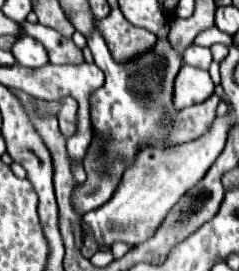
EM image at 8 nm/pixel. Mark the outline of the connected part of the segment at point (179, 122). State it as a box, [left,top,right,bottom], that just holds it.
[168,94,220,144]

